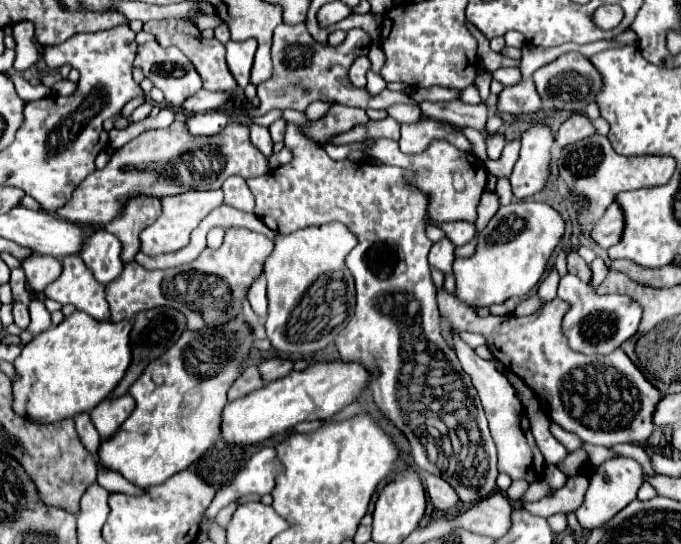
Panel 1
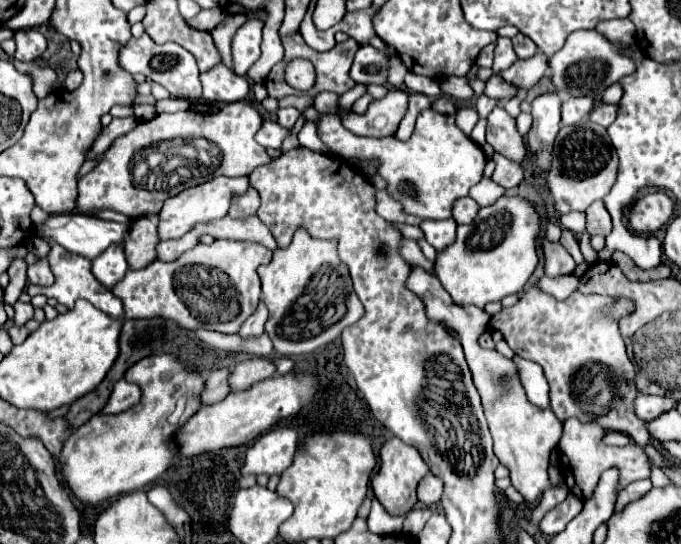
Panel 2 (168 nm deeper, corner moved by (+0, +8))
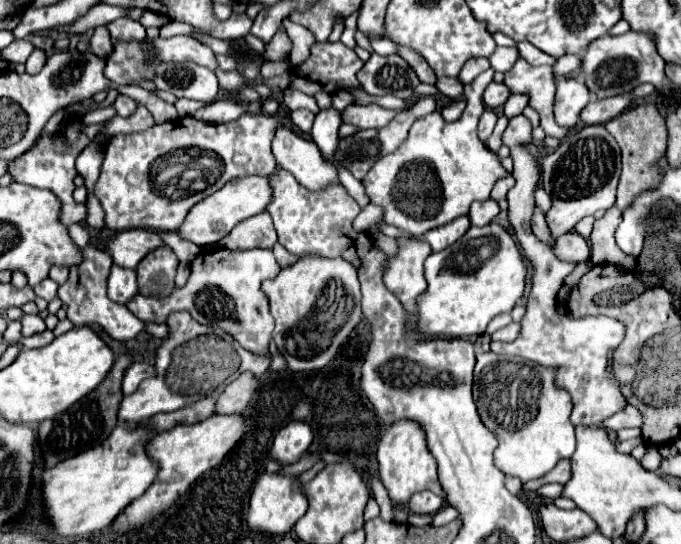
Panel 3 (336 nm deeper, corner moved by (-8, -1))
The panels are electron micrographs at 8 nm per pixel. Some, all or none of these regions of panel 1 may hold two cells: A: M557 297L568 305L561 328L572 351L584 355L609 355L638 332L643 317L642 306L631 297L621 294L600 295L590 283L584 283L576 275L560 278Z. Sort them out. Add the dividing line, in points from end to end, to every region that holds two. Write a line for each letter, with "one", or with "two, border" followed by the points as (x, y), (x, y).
A: one

